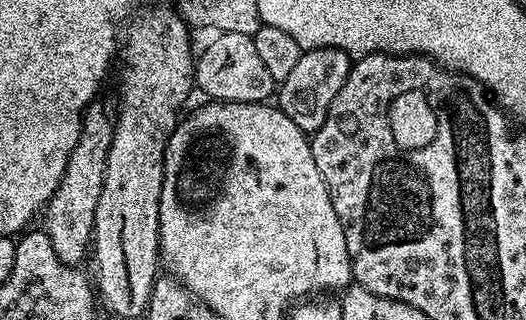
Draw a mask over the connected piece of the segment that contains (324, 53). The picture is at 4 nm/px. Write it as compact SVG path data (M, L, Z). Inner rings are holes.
M320 47L305 50L296 63L295 69L288 79L280 82L276 89L276 104L278 108L300 127L307 135L312 135L328 119L328 107L332 107L332 99L336 99L340 87L344 87L344 79L348 79L352 58L350 54L336 47Z

